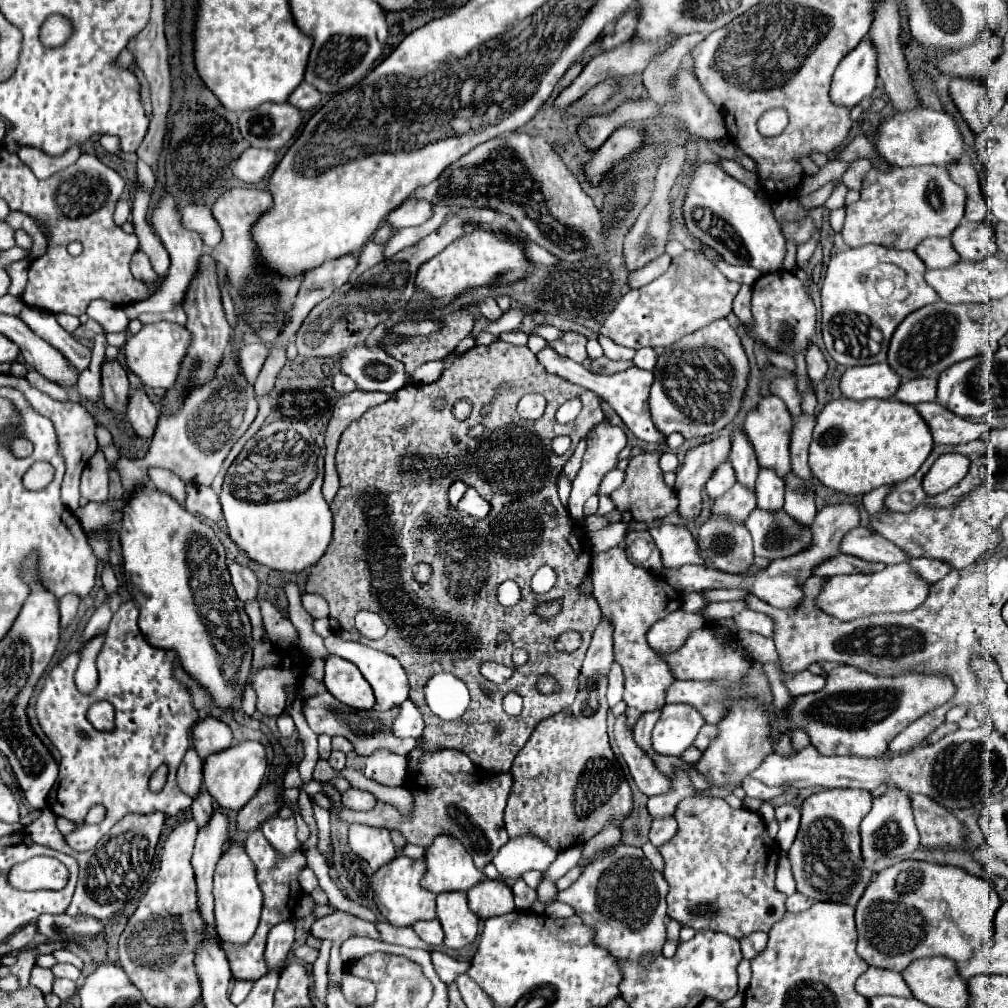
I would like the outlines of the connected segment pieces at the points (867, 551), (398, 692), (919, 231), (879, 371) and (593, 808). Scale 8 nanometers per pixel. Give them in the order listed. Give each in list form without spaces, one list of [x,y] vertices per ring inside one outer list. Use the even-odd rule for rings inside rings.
[[[866,527],[850,529],[838,543],[838,549],[840,549],[840,553],[854,555],[864,561],[880,561],[886,565],[904,563],[910,559],[894,543],[890,543],[888,539],[882,539],[882,535],[878,535],[876,531],[866,529]]]
[[[330,635],[324,639],[324,645],[326,649],[332,653],[332,655],[338,655],[350,663],[354,663],[362,675],[368,679],[368,683],[372,685],[374,689],[374,695],[376,695],[376,705],[374,709],[376,711],[388,711],[392,709],[394,705],[402,705],[406,699],[408,699],[408,691],[410,691],[410,685],[408,685],[408,677],[402,669],[402,665],[398,663],[398,659],[394,659],[392,655],[384,653],[384,651],[378,651],[378,649],[372,649],[364,643],[358,643],[358,641],[346,641],[346,639],[340,639],[338,635]]]
[[[892,167],[890,173],[872,169],[862,181],[860,199],[846,207],[842,237],[848,247],[874,243],[894,249],[916,249],[928,237],[950,237],[964,219],[964,201],[964,189],[942,167]]]
[[[876,363],[866,367],[848,367],[842,375],[840,389],[844,397],[862,399],[890,399],[900,385],[900,375],[890,369],[888,363]]]
[[[602,677],[586,681],[586,685],[582,685],[582,689],[578,691],[576,701],[568,709],[538,723],[538,729],[532,731],[526,745],[518,751],[510,769],[514,787],[504,809],[504,823],[510,837],[532,833],[554,851],[564,851],[572,845],[592,839],[604,829],[604,825],[614,823],[616,827],[620,827],[624,819],[628,819],[628,815],[632,813],[632,789],[610,749],[606,713],[606,677]]]

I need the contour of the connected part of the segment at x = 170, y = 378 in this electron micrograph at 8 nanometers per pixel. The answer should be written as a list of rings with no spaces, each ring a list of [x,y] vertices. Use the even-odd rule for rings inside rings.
[[[160,321],[160,323],[152,323],[152,325],[144,325],[140,333],[132,335],[126,345],[124,345],[124,353],[126,353],[126,361],[128,367],[140,377],[140,381],[148,387],[162,387],[162,389],[170,389],[180,373],[180,363],[190,347],[192,335],[186,327],[178,325],[178,323],[170,323],[170,321]]]

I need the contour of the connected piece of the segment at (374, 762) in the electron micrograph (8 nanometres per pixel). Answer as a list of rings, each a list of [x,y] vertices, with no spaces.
[[[376,751],[366,759],[364,775],[380,785],[400,787],[406,783],[406,757],[392,751]]]

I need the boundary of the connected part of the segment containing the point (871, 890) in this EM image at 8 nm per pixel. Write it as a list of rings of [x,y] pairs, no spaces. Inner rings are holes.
[[[900,861],[876,873],[856,905],[856,951],[870,967],[890,971],[904,971],[912,961],[924,957],[948,957],[954,963],[966,963],[986,941],[998,907],[998,893],[988,881],[980,877],[974,877],[958,867],[934,865],[924,861]]]

